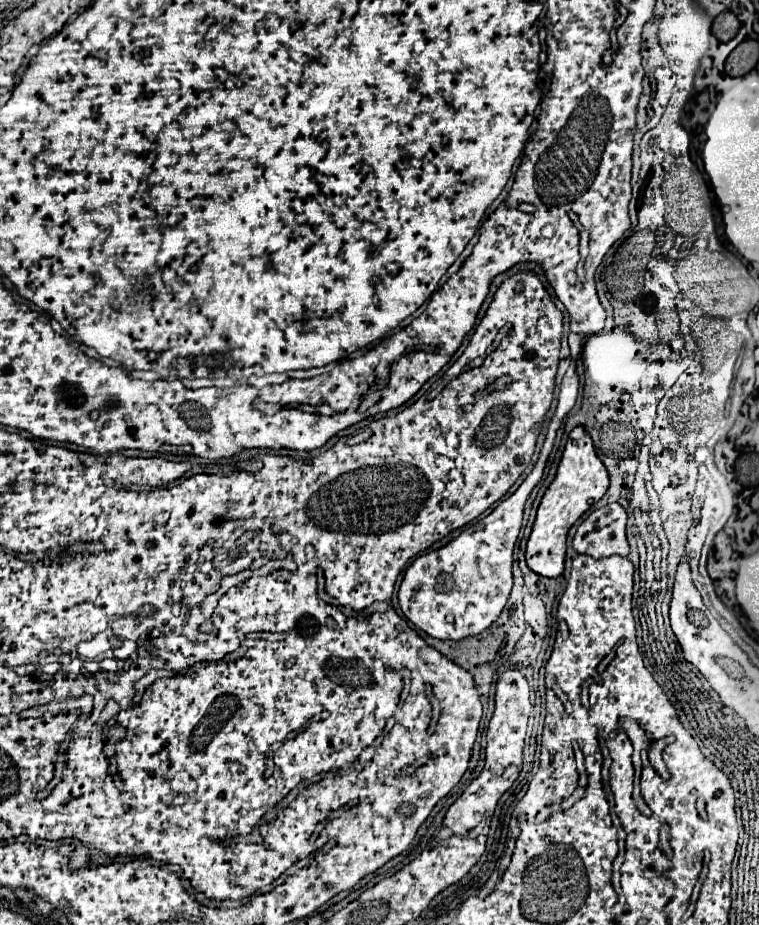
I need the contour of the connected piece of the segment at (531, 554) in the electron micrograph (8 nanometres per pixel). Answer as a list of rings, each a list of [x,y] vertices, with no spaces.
[[[576,426],[570,432],[570,438],[566,442],[562,460],[558,464],[556,478],[544,492],[542,502],[536,512],[532,534],[530,534],[528,546],[526,546],[526,564],[530,570],[534,570],[540,576],[548,576],[548,578],[556,578],[562,574],[568,530],[586,510],[590,510],[604,496],[606,488],[608,488],[606,466],[598,458],[596,448],[594,448],[592,438],[586,432],[586,428]]]

